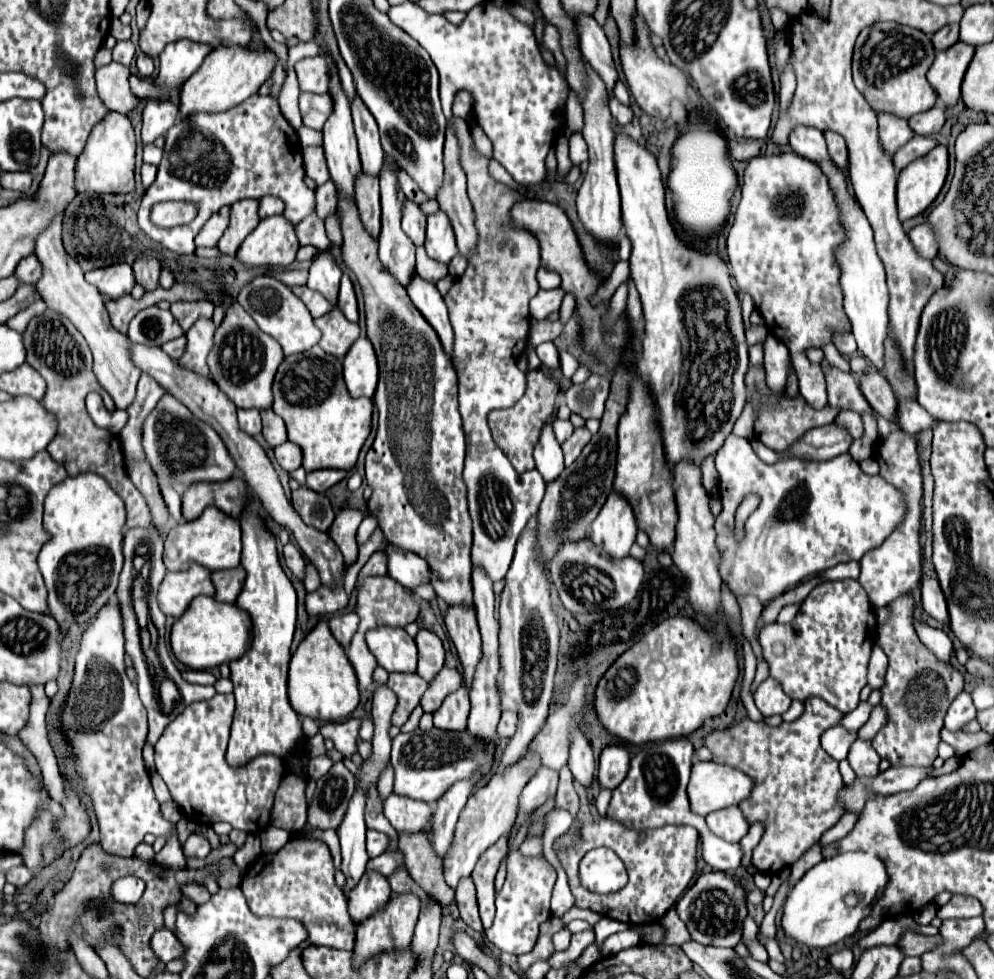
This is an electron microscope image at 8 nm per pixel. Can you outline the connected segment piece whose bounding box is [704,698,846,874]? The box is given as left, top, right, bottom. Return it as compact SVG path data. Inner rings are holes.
M808 698L804 714L794 722L770 728L764 722L744 718L730 728L712 730L704 738L704 746L712 752L712 762L738 768L754 780L750 796L738 808L748 824L764 824L764 834L752 854L752 864L762 874L778 874L792 866L846 812L838 802L838 794L844 788L838 762L820 746L822 732L842 718L844 714L824 700Z

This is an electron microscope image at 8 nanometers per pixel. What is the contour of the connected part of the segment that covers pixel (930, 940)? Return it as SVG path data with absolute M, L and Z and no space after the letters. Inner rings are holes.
M906 932L902 936L902 940L898 942L904 948L906 956L922 956L928 950L934 950L938 944L942 944L942 936L922 936L922 934L914 934L914 932Z

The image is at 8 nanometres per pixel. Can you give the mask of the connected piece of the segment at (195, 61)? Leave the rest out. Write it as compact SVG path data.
M176 40L168 44L158 58L160 74L156 82L168 88L180 86L200 68L202 60L208 54L210 54L210 44L200 44L192 40Z

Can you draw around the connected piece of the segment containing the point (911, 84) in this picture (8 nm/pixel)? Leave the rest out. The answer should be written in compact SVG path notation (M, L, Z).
M880 22L860 32L854 46L854 84L868 100L874 112L894 114L898 118L910 118L924 110L930 110L938 96L926 80L926 72L934 62L934 48L930 38L916 30L896 22Z

